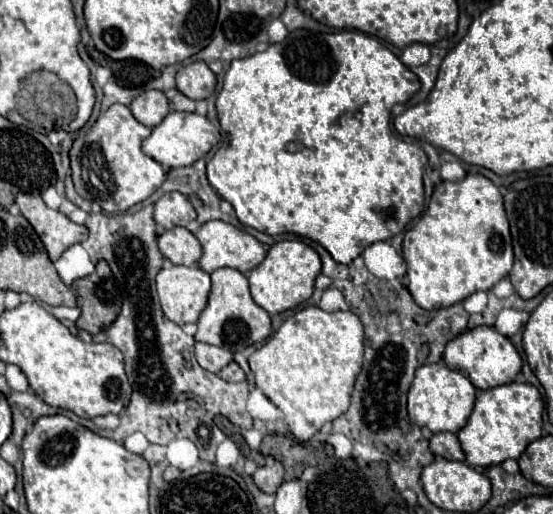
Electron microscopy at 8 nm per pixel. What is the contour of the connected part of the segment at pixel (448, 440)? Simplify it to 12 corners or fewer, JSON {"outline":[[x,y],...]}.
{"outline":[[435,433],[431,451],[435,455],[465,461],[455,433]]}

